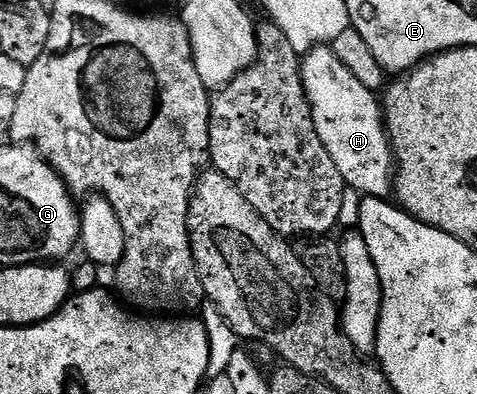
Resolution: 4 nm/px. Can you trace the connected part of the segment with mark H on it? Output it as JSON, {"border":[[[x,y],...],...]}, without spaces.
{"border":[[[317,45],[312,51],[301,57],[301,78],[305,94],[311,107],[311,115],[315,123],[315,131],[319,131],[319,139],[323,139],[323,147],[331,159],[335,159],[335,167],[339,167],[339,175],[348,188],[359,191],[367,197],[388,198],[395,189],[395,162],[393,148],[389,145],[389,133],[385,130],[385,115],[378,94],[371,92],[343,63],[329,45]]]}

